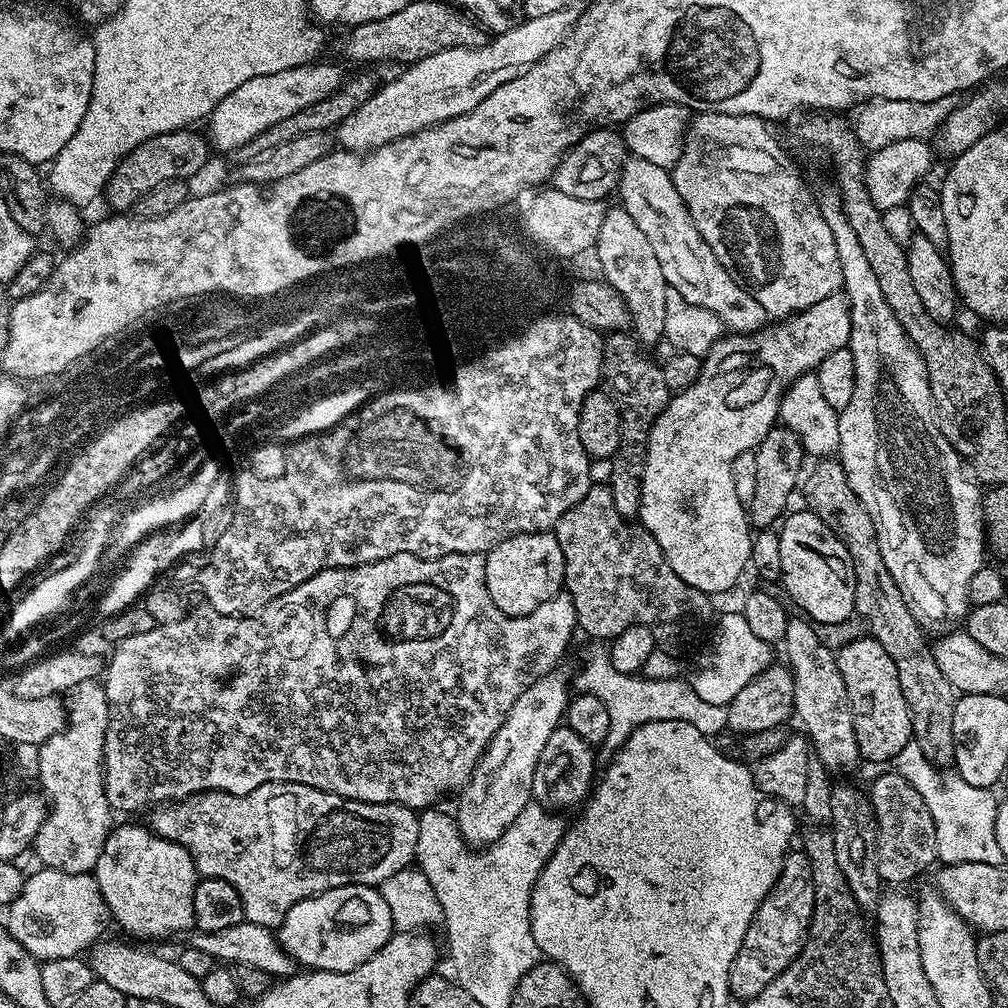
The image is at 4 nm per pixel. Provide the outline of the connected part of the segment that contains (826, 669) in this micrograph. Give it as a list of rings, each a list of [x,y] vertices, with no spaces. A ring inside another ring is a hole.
[[[789,619],[782,641],[783,659],[792,672],[794,682],[794,716],[804,723],[803,731],[810,741],[811,751],[820,759],[824,769],[832,774],[848,772],[855,764],[859,765],[861,759],[846,682],[842,682],[842,670],[838,670],[836,652],[822,645],[810,620],[799,619]]]

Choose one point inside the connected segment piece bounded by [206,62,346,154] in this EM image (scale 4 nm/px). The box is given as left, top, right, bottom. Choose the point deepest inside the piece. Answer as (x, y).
(259, 103)

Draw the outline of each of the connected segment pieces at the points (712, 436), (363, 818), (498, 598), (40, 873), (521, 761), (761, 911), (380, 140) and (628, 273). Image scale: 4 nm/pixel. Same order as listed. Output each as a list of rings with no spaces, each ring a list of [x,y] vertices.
[[[766,360],[766,366],[761,366],[759,371],[772,376],[772,384],[752,384],[752,388],[728,388],[728,396],[732,396],[732,400],[720,400],[720,388],[708,388],[708,380],[693,381],[688,388],[677,391],[669,399],[667,406],[661,410],[660,415],[651,421],[652,429],[648,432],[648,449],[644,452],[644,472],[639,473],[639,523],[656,539],[658,546],[662,546],[662,554],[666,554],[666,562],[670,562],[670,570],[674,570],[674,574],[678,574],[678,578],[682,578],[682,582],[694,586],[694,590],[702,590],[709,594],[730,591],[739,582],[744,567],[747,569],[752,559],[753,533],[750,531],[750,516],[746,511],[746,505],[738,498],[738,490],[734,490],[732,467],[743,452],[755,450],[762,442],[762,438],[766,438],[766,434],[770,434],[770,430],[777,427],[780,415],[780,398],[785,390],[780,386],[780,378],[773,377],[774,373],[776,373],[774,364],[770,364]]]
[[[270,782],[241,796],[229,792],[199,792],[185,800],[155,805],[147,816],[147,827],[156,835],[188,849],[201,877],[222,878],[238,890],[247,923],[273,930],[279,929],[295,904],[311,896],[347,884],[383,884],[386,878],[415,861],[418,846],[419,822],[413,809],[402,804],[346,800],[333,792],[294,782]]]
[[[551,531],[520,532],[517,536],[508,536],[498,546],[494,546],[484,556],[484,577],[486,590],[490,590],[490,598],[498,610],[507,616],[525,616],[538,606],[556,599],[564,588],[564,555],[562,546],[558,546],[558,538]]]
[[[43,866],[37,869],[33,876],[25,879],[22,894],[7,905],[8,932],[35,960],[43,962],[80,956],[83,948],[91,949],[107,933],[104,931],[112,920],[106,898],[102,898],[102,890],[98,890],[96,877],[86,872],[66,874]]]
[[[549,671],[547,676],[518,694],[518,702],[510,706],[510,714],[506,714],[502,726],[498,726],[494,738],[486,746],[468,784],[460,789],[454,824],[467,845],[494,843],[533,799],[534,770],[542,758],[546,738],[550,738],[555,728],[561,727],[570,699],[570,676],[560,671]]]
[[[803,850],[789,851],[782,862],[780,880],[774,882],[770,894],[758,906],[754,918],[750,922],[750,930],[746,930],[744,947],[738,950],[738,954],[732,963],[732,969],[728,975],[728,991],[741,1002],[752,1000],[778,974],[782,974],[796,960],[797,954],[804,946],[808,934],[808,923],[814,914],[814,882],[812,871],[808,865],[808,855]]]
[[[573,6],[554,10],[554,14],[542,14],[542,18],[524,18],[514,25],[510,30],[493,35],[487,44],[477,48],[451,48],[442,50],[438,54],[430,54],[419,60],[417,64],[409,64],[403,69],[404,72],[397,80],[392,80],[388,85],[381,87],[350,118],[340,123],[338,129],[338,144],[341,149],[349,152],[367,154],[376,148],[386,146],[403,136],[414,134],[418,130],[426,130],[435,124],[446,122],[458,114],[466,114],[466,110],[474,110],[486,94],[494,94],[498,86],[510,82],[510,78],[524,72],[534,62],[538,62],[550,50],[554,50],[566,39],[572,27],[580,20],[581,9]]]
[[[622,206],[609,207],[604,213],[602,230],[596,239],[594,255],[600,259],[603,279],[608,281],[614,290],[626,302],[631,327],[636,327],[639,339],[645,345],[652,344],[664,336],[664,294],[666,285],[662,266],[658,266],[658,258],[654,258],[654,249],[646,234],[638,230],[638,222],[626,214]]]

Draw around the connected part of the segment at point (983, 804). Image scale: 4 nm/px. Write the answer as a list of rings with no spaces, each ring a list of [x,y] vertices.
[[[910,742],[906,746],[902,746],[902,750],[898,750],[894,768],[895,771],[902,774],[902,778],[906,778],[906,782],[910,782],[910,786],[914,786],[914,790],[918,790],[918,794],[922,794],[922,802],[926,802],[926,810],[930,810],[930,814],[934,818],[936,854],[941,865],[965,864],[966,862],[1004,864],[1002,851],[998,848],[997,839],[994,836],[995,812],[998,800],[992,797],[993,793],[989,789],[970,786],[970,782],[966,782],[952,770],[945,771],[948,773],[943,776],[940,773],[943,771],[937,765],[931,764],[926,758],[922,746],[915,742]]]

